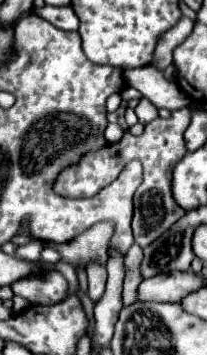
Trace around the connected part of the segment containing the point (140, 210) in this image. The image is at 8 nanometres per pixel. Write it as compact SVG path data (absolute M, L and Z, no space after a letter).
M188 107L174 111L170 119L154 119L144 127L142 135L132 135L130 131L124 131L124 137L118 143L106 143L104 147L96 151L88 151L84 159L76 161L74 165L64 167L56 181L52 183L54 193L62 197L72 197L72 199L84 199L84 197L94 197L100 189L110 185L118 173L124 169L126 163L140 159L144 165L144 179L140 187L134 193L134 219L132 219L132 231L134 231L134 241L144 249L150 243L154 243L164 231L168 231L186 211L174 201L172 197L172 171L176 163L186 155L186 145L184 145L184 131L190 123Z

